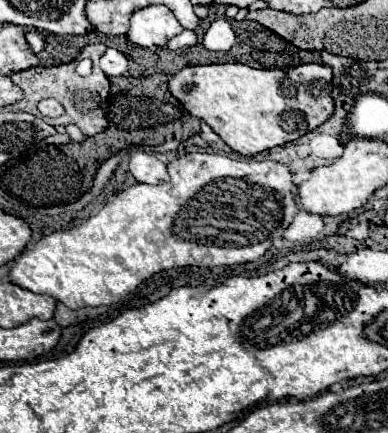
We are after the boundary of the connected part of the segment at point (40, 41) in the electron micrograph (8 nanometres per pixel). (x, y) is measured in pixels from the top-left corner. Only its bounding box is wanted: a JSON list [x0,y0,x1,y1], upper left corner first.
[27,30,45,54]

